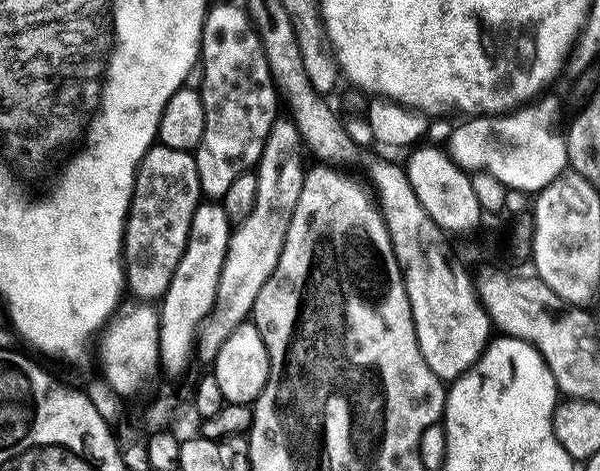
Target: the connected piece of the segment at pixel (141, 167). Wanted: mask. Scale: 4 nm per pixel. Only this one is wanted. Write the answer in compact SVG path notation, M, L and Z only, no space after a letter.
M154 143L137 165L137 174L133 178L133 200L129 204L123 237L127 288L137 298L151 302L164 297L185 253L191 218L202 200L203 193L194 153L171 150L171 146Z

